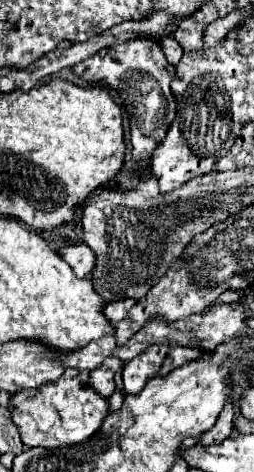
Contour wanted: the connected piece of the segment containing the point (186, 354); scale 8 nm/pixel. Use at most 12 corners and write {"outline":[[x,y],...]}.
{"outline":[[172,347],[158,375],[170,373],[192,359],[198,359],[202,349]]}

